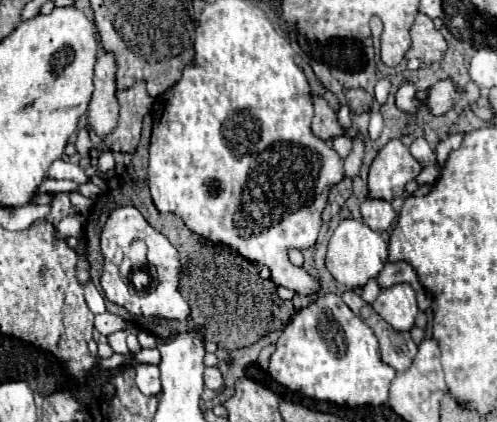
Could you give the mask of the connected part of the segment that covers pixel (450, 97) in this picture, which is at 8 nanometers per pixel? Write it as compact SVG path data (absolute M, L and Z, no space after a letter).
M441 80L429 90L425 104L431 108L433 114L445 114L449 108L455 106L457 96L459 96L457 86L451 80Z

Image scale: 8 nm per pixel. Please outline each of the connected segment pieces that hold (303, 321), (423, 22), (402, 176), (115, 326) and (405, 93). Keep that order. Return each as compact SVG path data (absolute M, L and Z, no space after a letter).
M325 294L313 300L309 306L301 308L293 318L291 324L283 330L275 344L275 352L271 356L269 374L275 382L283 384L291 392L305 394L307 398L335 402L339 406L381 406L387 402L389 384L395 378L395 370L381 360L379 342L373 330L357 318L351 308L337 296Z
M425 14L417 16L413 30L411 30L411 40L413 40L413 44L411 44L409 52L405 54L405 60L399 66L391 68L389 74L397 74L397 72L405 70L405 64L409 58L419 58L423 64L435 64L435 62L443 60L443 56L447 52L445 38L433 26L433 20Z
M389 140L369 168L369 196L391 202L405 192L405 184L419 174L421 166L413 160L401 140Z
M105 312L105 314L95 316L95 328L97 328L103 336L107 336L107 334L111 334L111 332L123 330L123 328L125 328L125 320L119 318L117 314L109 314L109 312Z
M405 82L405 84L401 84L401 88L395 94L395 104L403 112L417 112L417 108L423 104L423 100L417 98L415 86L409 84L409 82Z

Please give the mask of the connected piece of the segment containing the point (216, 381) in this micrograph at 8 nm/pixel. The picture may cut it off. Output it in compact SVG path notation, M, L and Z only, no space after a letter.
M205 368L203 378L205 378L205 386L211 388L211 390L221 390L223 388L223 376L217 368Z

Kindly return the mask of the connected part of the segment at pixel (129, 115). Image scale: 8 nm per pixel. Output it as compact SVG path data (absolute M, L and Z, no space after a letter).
M137 80L131 88L119 90L117 100L121 106L117 128L109 132L103 140L109 150L133 152L139 142L143 116L149 112L153 98L145 90L145 80Z

